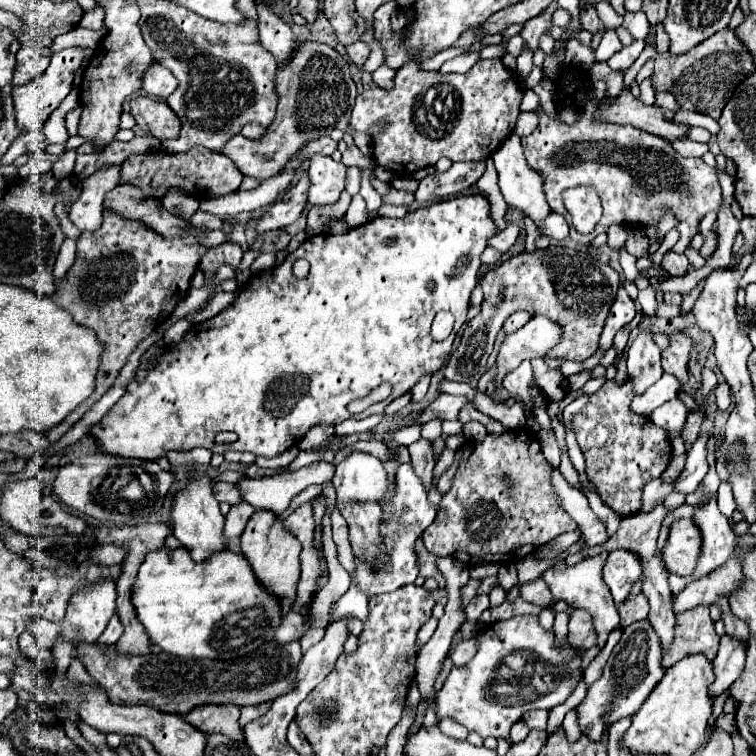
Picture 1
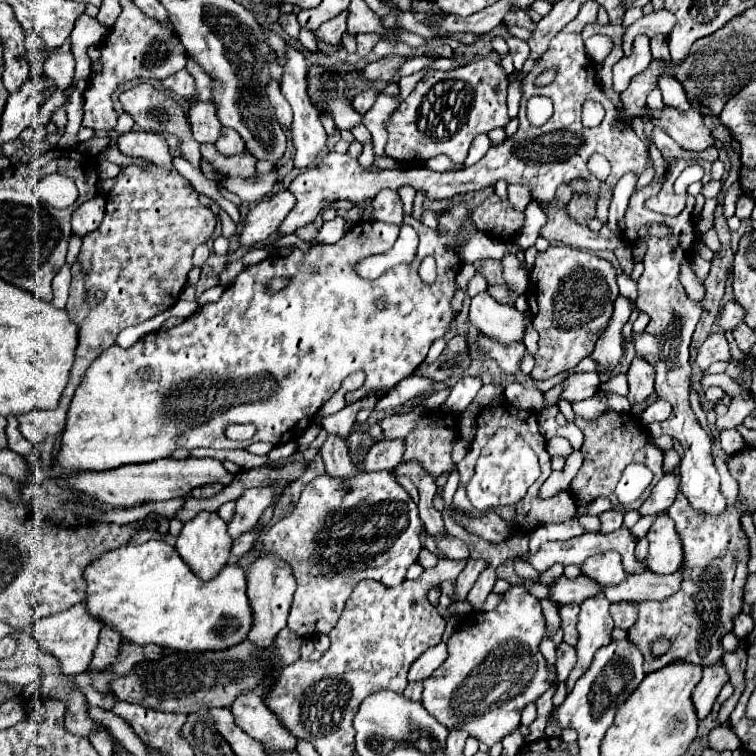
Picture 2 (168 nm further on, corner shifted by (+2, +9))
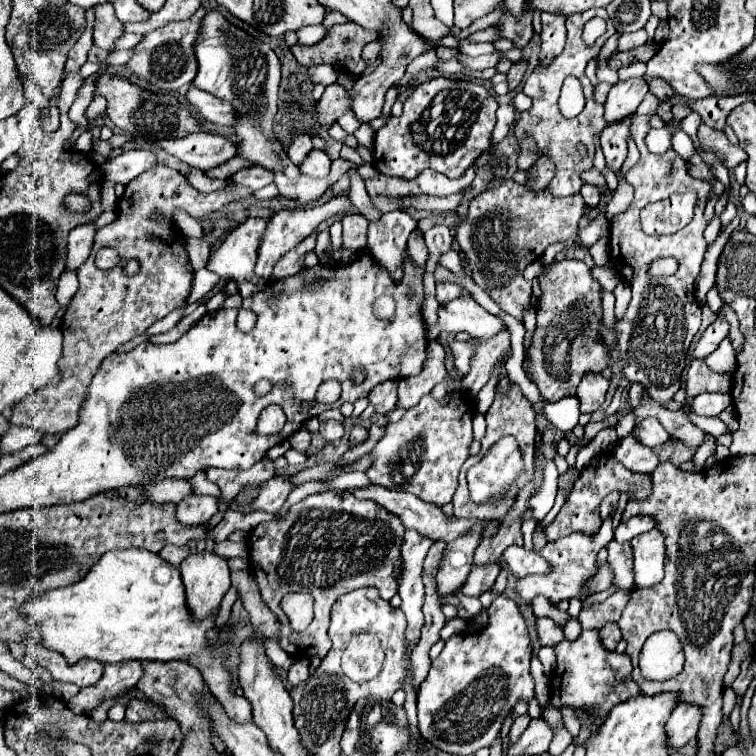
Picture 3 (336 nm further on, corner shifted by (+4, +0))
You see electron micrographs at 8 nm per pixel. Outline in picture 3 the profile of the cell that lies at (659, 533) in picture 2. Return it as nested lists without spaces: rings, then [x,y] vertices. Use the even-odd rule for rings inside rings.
[[[658,529],[638,535],[630,541],[634,555],[634,581],[636,587],[652,587],[664,579],[664,537]]]

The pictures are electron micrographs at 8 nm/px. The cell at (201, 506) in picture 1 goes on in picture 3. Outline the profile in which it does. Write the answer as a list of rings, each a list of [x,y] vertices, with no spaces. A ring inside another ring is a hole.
[[[198,551],[182,561],[180,573],[186,587],[186,605],[194,615],[194,621],[216,615],[230,589],[230,569],[226,559],[212,551]]]

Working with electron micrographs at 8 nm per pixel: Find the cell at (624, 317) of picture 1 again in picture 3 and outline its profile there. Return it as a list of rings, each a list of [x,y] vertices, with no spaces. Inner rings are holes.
[[[602,373],[584,375],[576,393],[580,399],[580,411],[594,413],[604,403],[606,391],[608,391],[608,381],[602,377]]]

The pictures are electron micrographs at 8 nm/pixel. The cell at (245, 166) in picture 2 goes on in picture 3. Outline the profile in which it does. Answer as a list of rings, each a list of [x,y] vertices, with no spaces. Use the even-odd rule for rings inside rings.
[[[250,167],[250,169],[238,171],[230,181],[238,183],[238,185],[246,185],[252,191],[256,191],[256,189],[270,185],[274,181],[274,173],[270,169],[264,169],[264,167]]]

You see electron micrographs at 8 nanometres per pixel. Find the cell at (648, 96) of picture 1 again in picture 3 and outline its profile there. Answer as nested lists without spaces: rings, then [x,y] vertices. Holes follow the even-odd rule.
[[[676,131],[674,137],[672,137],[672,149],[684,159],[688,161],[692,155],[694,155],[694,143],[692,139],[684,133],[684,131]]]

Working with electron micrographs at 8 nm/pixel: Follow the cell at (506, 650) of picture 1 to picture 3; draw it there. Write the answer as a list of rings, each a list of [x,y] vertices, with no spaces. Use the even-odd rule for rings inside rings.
[[[498,595],[488,611],[488,625],[480,633],[454,635],[446,641],[442,653],[432,661],[428,677],[418,687],[418,721],[422,737],[450,755],[474,755],[482,747],[490,747],[498,737],[504,717],[512,711],[516,701],[530,701],[534,697],[534,679],[530,675],[532,647],[526,631],[526,621],[516,603],[506,595]]]

